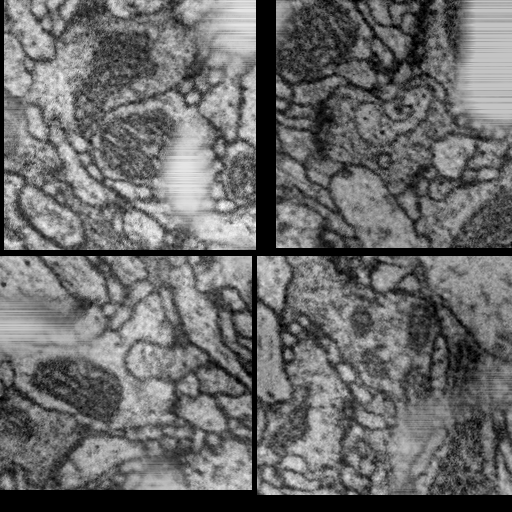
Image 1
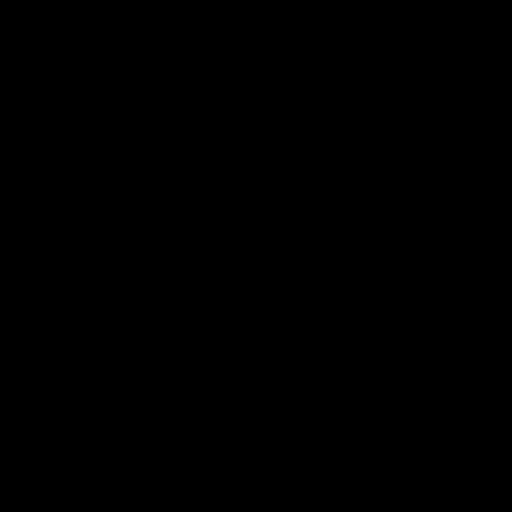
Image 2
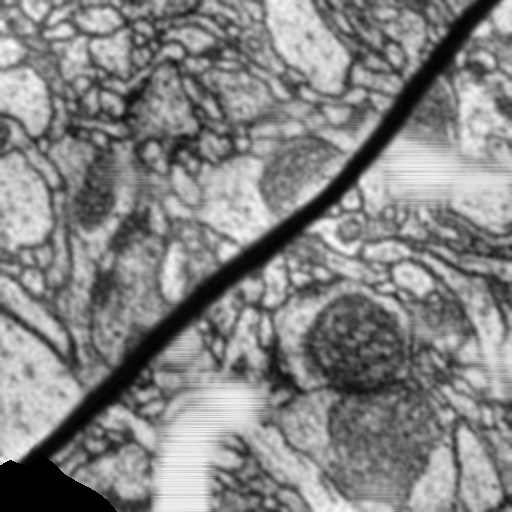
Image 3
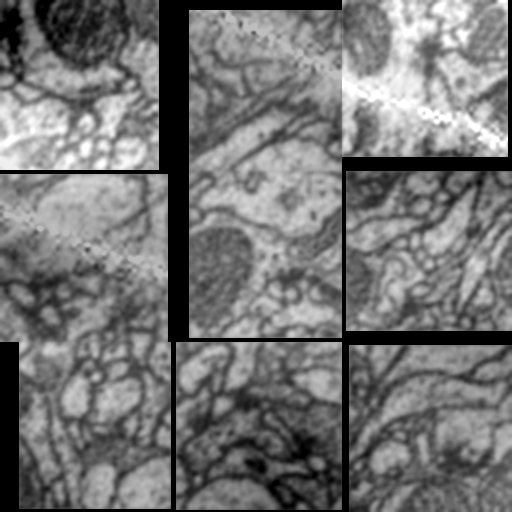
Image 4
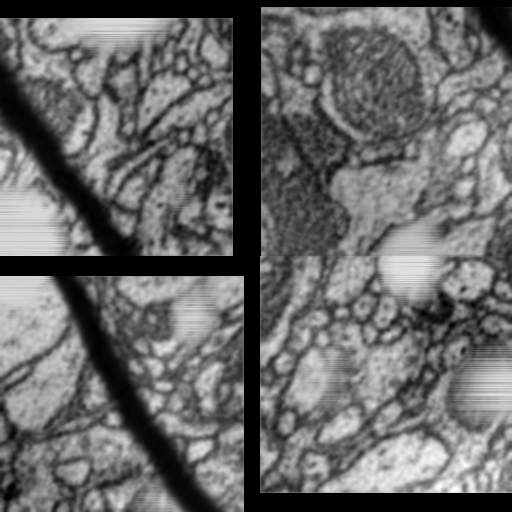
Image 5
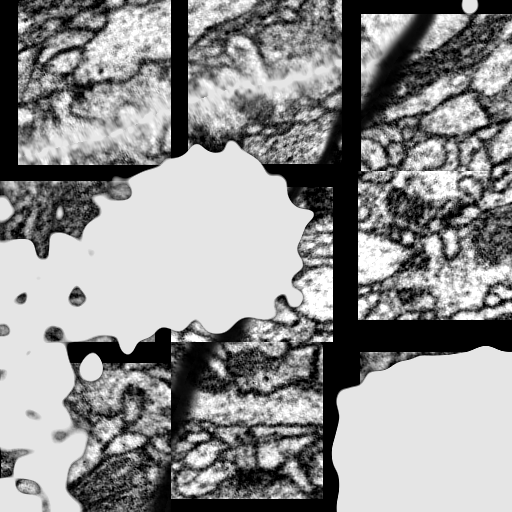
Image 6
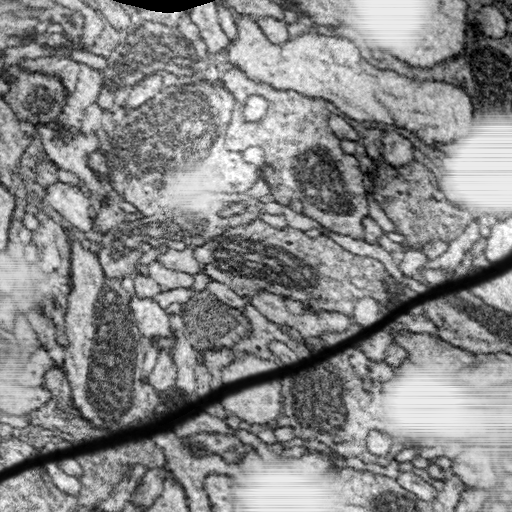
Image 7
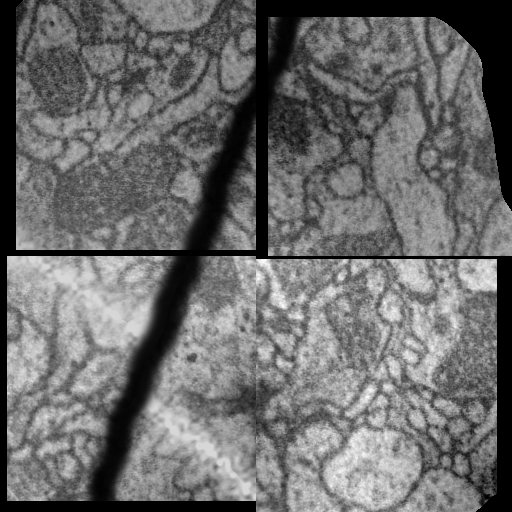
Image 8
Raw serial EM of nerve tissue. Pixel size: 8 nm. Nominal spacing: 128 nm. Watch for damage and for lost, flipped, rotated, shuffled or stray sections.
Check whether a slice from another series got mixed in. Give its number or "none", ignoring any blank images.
none

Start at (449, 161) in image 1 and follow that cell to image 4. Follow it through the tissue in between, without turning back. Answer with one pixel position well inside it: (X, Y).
(93, 314)

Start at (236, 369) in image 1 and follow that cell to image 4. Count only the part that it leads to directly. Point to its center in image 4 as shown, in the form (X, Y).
(305, 314)

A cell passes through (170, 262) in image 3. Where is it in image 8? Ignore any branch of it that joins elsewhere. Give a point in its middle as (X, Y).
(391, 309)

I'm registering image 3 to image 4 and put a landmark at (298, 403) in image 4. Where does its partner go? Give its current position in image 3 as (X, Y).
(146, 264)

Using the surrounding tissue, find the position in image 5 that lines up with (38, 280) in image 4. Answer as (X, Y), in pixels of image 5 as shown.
(457, 364)

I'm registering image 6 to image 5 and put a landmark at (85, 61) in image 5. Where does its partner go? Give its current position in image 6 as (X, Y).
(324, 336)

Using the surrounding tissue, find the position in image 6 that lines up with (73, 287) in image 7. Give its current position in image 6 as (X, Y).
(156, 399)

